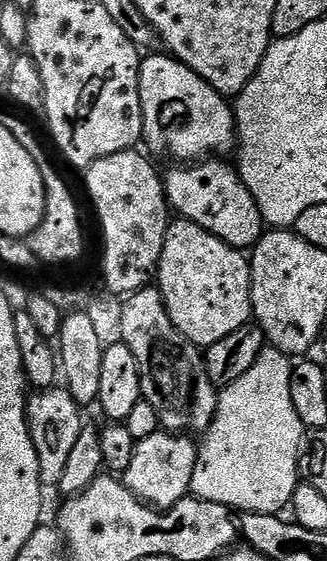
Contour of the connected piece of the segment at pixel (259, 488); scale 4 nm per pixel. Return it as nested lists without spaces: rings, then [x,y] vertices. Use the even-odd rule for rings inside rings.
[[[264,347],[261,355],[257,355],[257,363],[253,363],[253,367],[249,367],[241,379],[222,386],[215,417],[207,432],[202,434],[198,446],[199,458],[193,471],[190,496],[209,503],[221,503],[226,509],[243,515],[279,515],[290,506],[293,491],[301,484],[297,455],[305,432],[297,410],[293,407],[293,394],[289,391],[292,364],[288,354],[279,349]]]

